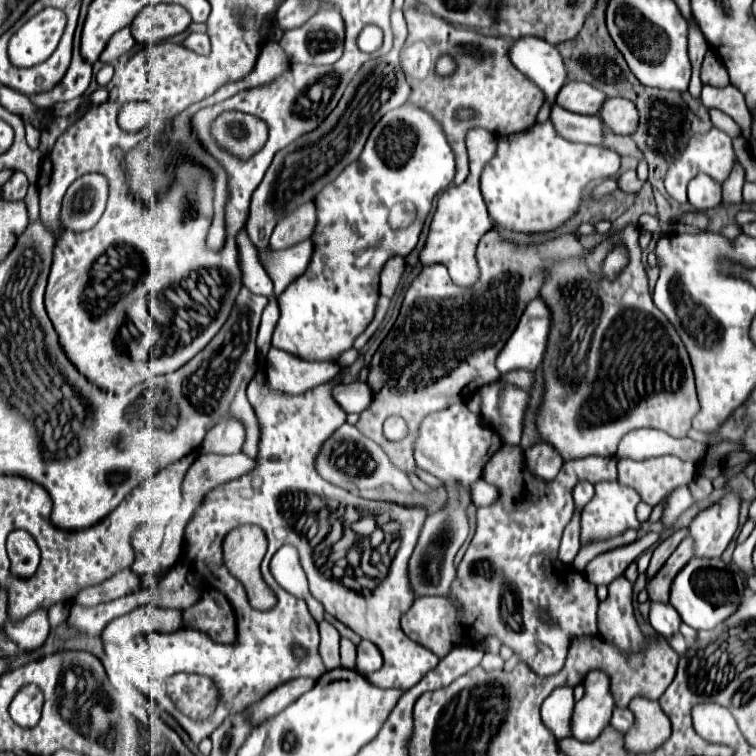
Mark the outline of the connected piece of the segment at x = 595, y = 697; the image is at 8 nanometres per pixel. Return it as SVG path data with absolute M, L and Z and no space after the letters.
M592 670L586 676L584 688L588 684L588 692L574 706L572 736L580 742L594 742L610 724L616 702L610 690L610 676L606 672Z

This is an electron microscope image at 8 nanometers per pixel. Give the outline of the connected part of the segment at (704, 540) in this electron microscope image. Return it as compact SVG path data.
M734 494L724 496L712 508L700 512L690 524L696 558L720 558L738 530L740 498Z

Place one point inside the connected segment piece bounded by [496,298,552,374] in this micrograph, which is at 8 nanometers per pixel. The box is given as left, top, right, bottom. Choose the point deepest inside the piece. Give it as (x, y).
(526, 349)

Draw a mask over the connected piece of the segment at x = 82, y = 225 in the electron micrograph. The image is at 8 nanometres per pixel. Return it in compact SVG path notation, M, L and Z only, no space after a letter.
M86 174L82 176L78 182L74 182L68 188L68 196L64 198L64 208L62 208L62 222L66 228L70 230L88 230L92 228L104 208L106 208L106 200L108 200L108 180L102 174Z

